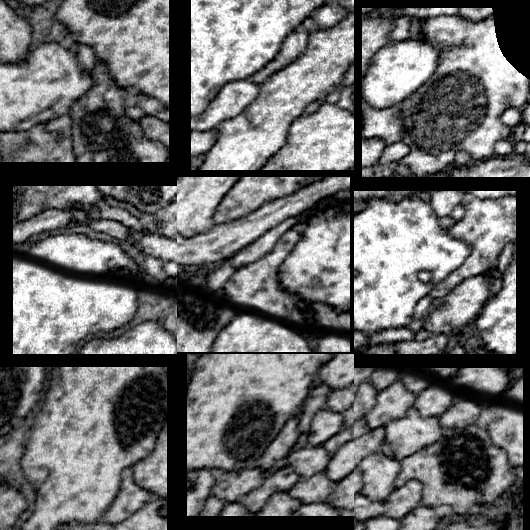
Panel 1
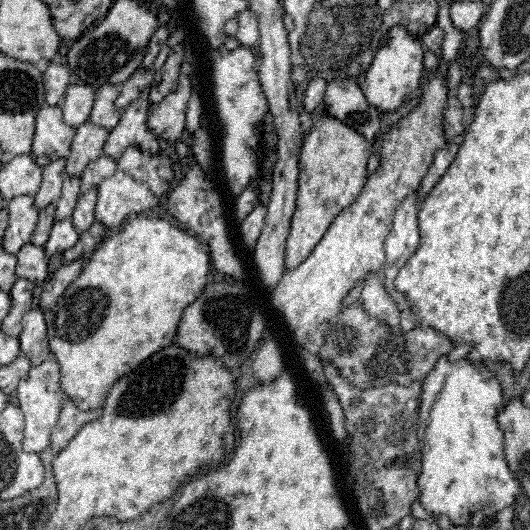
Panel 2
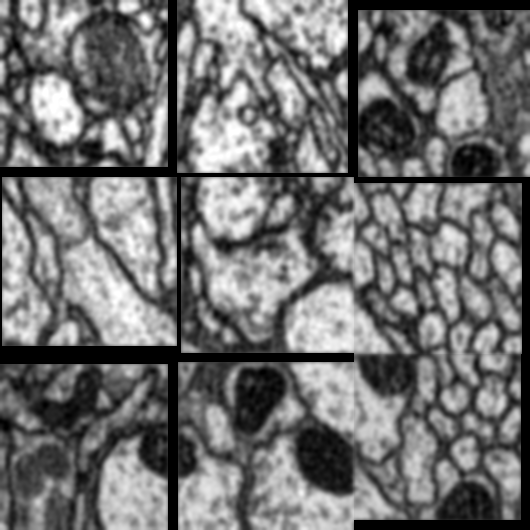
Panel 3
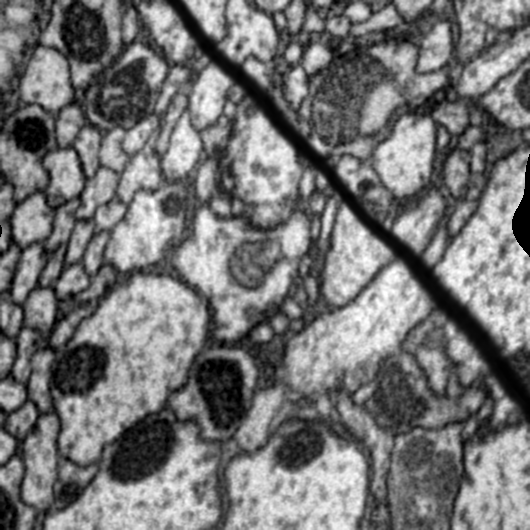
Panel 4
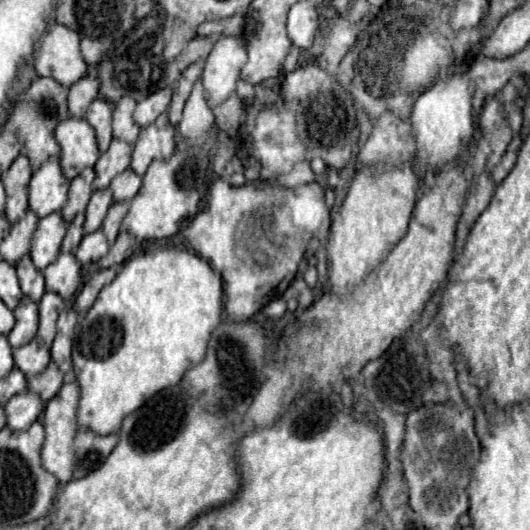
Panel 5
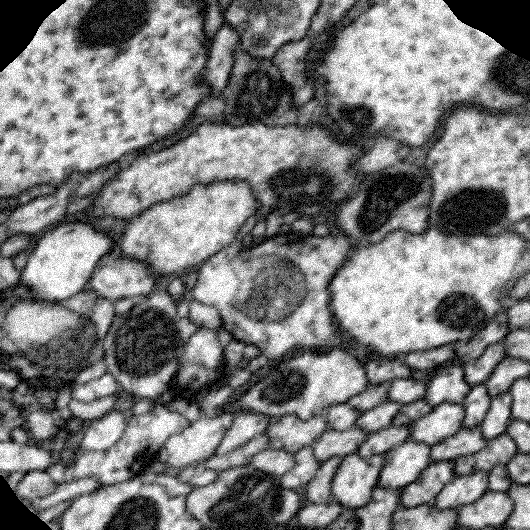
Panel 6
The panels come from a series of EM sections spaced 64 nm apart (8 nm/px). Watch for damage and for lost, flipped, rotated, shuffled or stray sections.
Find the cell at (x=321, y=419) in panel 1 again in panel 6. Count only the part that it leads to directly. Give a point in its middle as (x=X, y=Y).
(x=402, y=391)

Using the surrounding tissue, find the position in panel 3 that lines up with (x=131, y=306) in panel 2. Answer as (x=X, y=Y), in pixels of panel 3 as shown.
(x=347, y=376)

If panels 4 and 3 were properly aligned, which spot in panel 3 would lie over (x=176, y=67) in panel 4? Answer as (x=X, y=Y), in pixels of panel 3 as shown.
(x=321, y=76)

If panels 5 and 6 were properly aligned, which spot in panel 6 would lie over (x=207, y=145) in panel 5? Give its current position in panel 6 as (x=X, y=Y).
(x=255, y=396)

